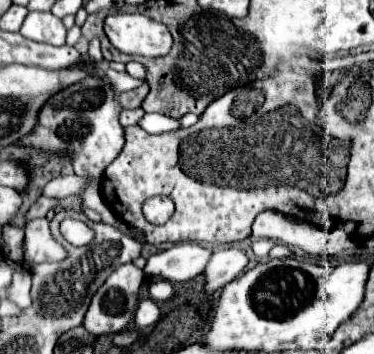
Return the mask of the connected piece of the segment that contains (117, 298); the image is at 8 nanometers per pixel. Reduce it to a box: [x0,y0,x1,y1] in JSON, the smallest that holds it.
[84,263,144,337]

